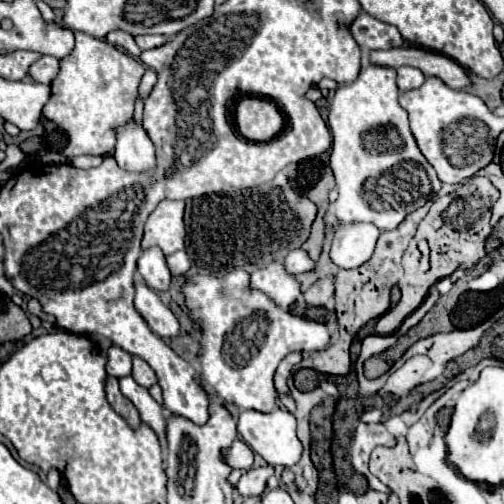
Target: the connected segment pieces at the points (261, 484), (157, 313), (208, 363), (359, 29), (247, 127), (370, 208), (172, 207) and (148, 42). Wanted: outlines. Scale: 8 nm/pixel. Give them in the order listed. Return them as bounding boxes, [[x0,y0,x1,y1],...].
[[236,466,274,498],[134,274,180,338],[186,270,328,412],[348,12,404,50],[234,96,284,142],[328,64,442,230],[142,200,184,256],[134,36,166,50]]

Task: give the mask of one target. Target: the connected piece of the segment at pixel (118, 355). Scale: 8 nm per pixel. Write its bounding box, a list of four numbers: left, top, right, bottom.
[106,346,132,378]

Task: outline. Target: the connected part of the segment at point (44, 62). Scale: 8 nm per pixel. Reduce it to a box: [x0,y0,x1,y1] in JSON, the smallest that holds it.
[29,55,60,84]

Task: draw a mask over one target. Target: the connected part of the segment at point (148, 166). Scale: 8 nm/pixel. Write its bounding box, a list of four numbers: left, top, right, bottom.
[114,120,156,172]

